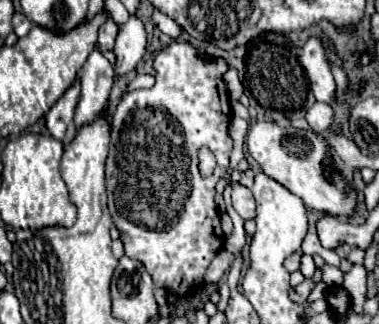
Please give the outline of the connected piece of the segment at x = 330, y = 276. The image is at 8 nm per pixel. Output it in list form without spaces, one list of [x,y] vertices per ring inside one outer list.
[[[329,264],[322,266],[322,280],[329,286],[334,287],[336,285],[341,286],[343,283],[343,273],[337,267]]]

